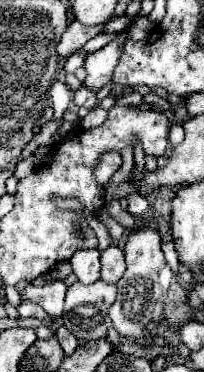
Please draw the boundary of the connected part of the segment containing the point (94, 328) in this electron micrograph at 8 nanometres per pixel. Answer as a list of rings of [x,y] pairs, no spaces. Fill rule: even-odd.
[[[97,280],[93,284],[75,282],[69,286],[65,296],[63,324],[77,338],[99,340],[107,336],[111,318],[107,314],[109,306],[115,302],[117,290],[115,284]]]

